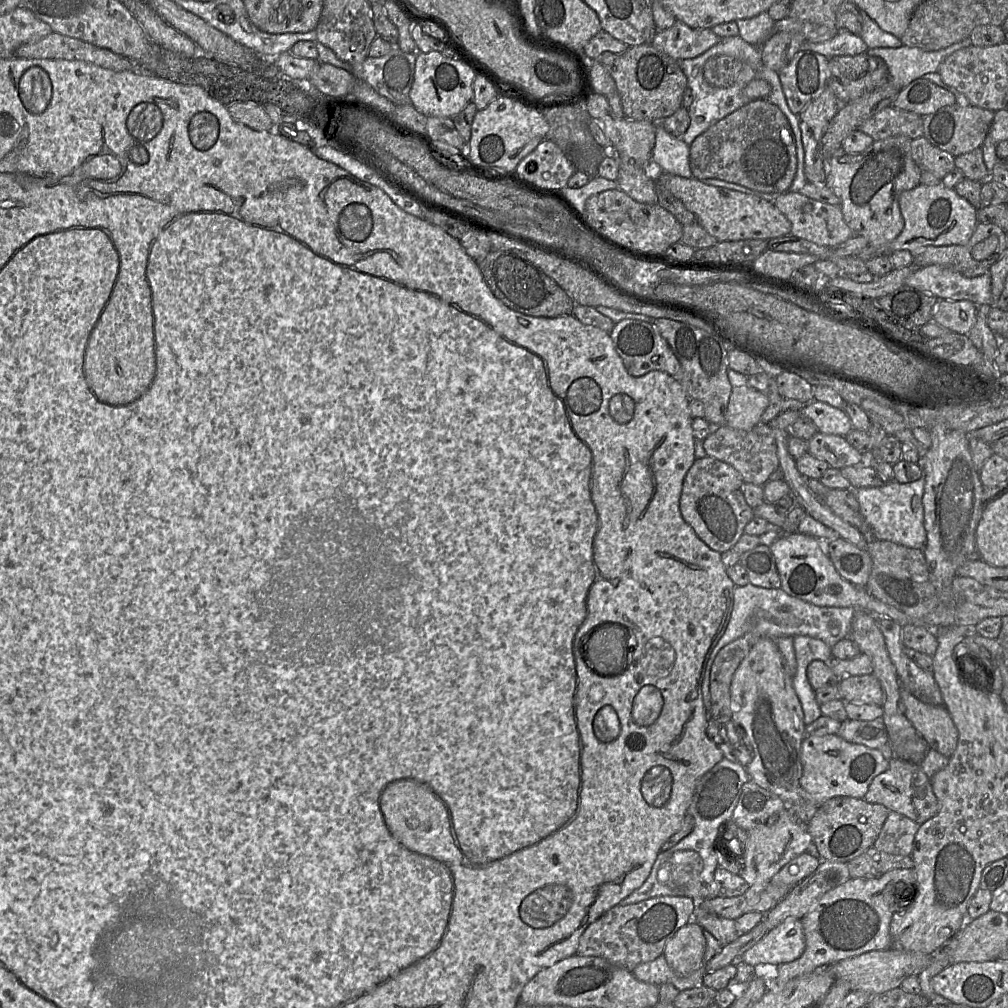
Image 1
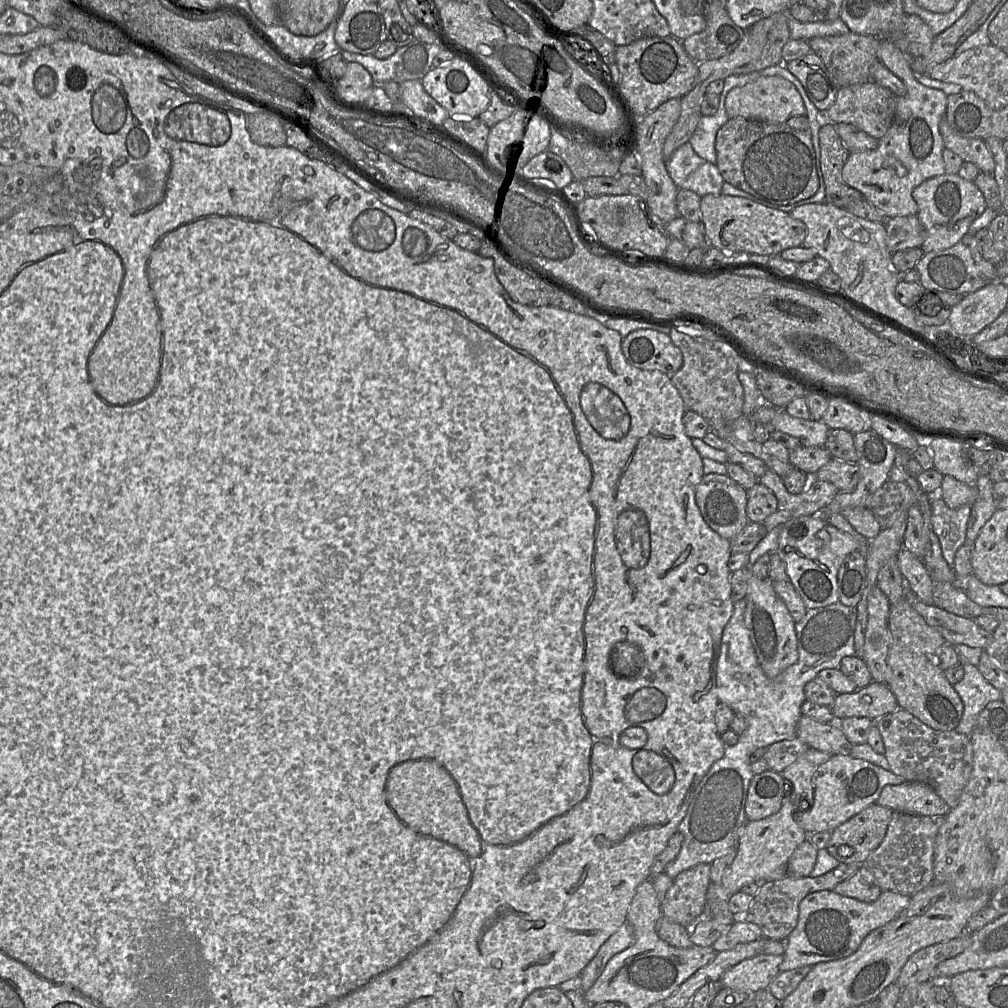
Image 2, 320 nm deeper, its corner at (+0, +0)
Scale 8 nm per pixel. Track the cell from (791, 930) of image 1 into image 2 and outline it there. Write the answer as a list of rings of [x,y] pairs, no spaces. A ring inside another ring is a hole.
[[[758,954],[745,959],[727,970],[721,977],[722,986],[752,994],[768,989],[778,975],[784,955]]]

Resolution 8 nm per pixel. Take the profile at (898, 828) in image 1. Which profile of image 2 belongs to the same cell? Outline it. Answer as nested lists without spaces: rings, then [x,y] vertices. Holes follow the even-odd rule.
[[[893,811],[883,841],[864,862],[882,891],[912,896],[933,883],[935,839],[943,818]]]

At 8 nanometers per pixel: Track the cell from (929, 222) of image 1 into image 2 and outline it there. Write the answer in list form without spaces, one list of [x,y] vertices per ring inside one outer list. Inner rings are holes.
[[[944,173],[929,178],[914,189],[912,196],[918,206],[917,217],[925,229],[925,240],[920,247],[924,253],[945,250],[957,244],[987,208],[982,192],[974,182],[958,174]]]

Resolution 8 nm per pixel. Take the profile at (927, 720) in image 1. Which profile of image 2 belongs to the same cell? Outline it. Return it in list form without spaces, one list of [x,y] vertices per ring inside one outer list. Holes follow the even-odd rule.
[[[906,599],[890,605],[888,628],[891,644],[887,657],[886,685],[894,694],[899,708],[906,710],[928,727],[938,731],[951,731],[957,727],[963,703],[939,666],[939,650],[946,643],[941,633],[929,626]]]

